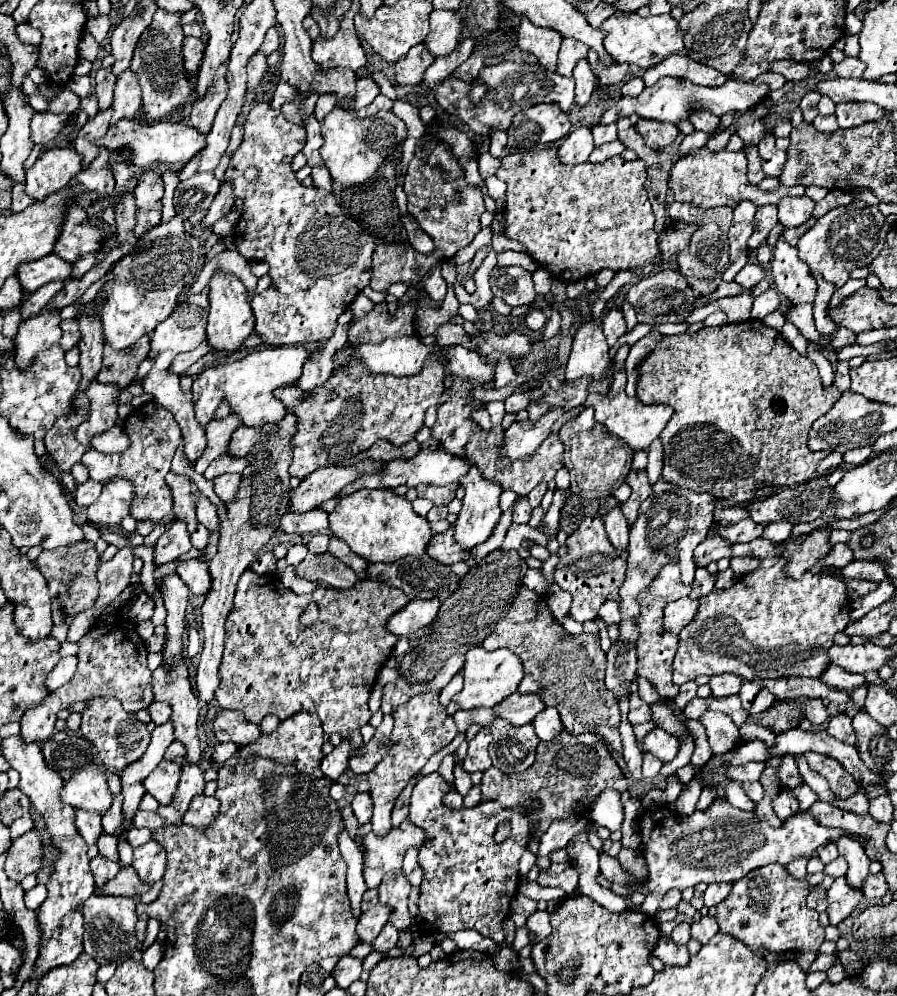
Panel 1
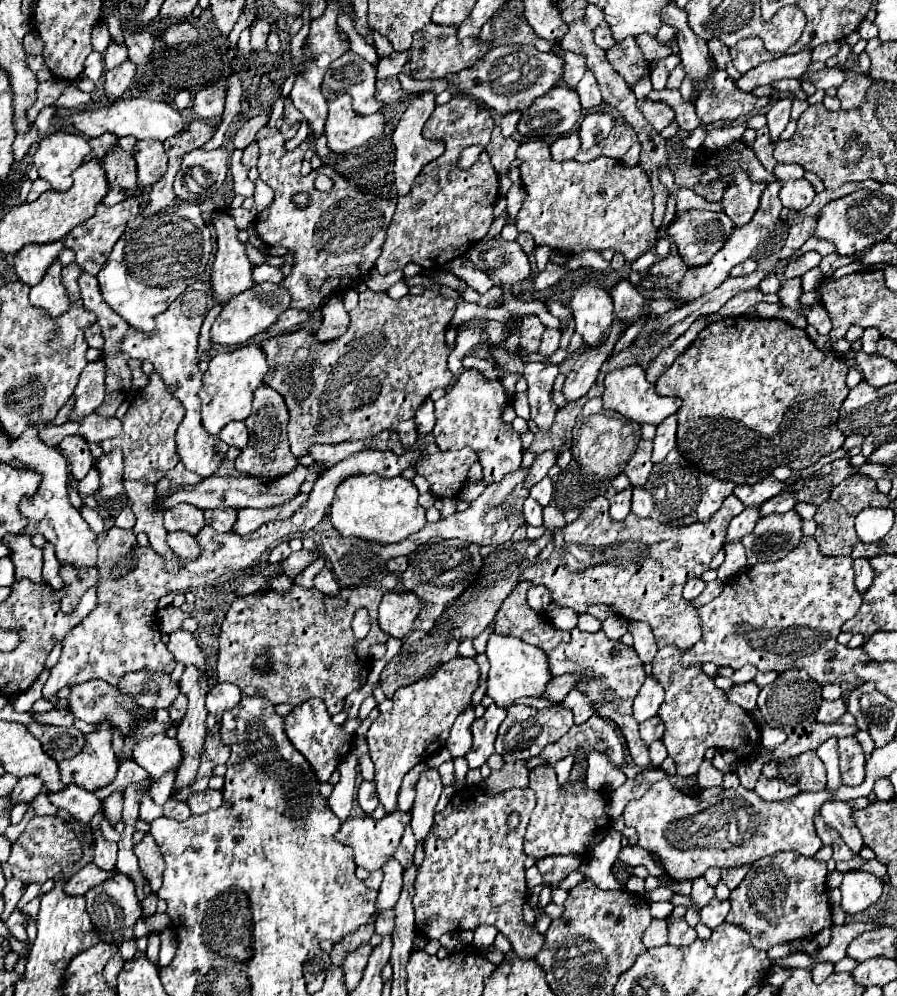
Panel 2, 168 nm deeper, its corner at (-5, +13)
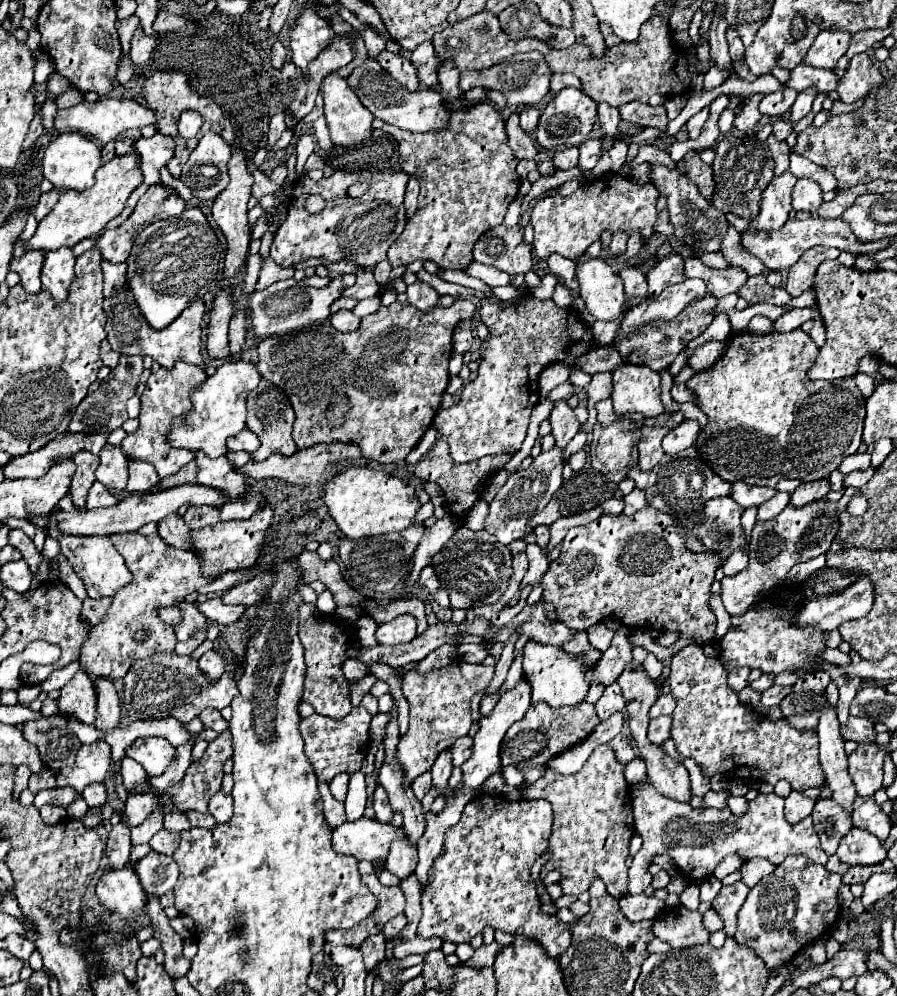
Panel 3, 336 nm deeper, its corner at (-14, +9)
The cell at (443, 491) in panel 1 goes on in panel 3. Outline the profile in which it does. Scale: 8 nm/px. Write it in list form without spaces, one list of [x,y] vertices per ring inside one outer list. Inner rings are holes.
[[[438,439],[436,445],[426,453],[426,457],[422,457],[422,461],[416,465],[414,475],[416,475],[418,479],[426,479],[426,481],[438,483],[438,485],[442,487],[446,499],[448,499],[448,509],[450,509],[450,513],[452,513],[454,517],[458,517],[460,521],[464,521],[464,517],[468,515],[468,511],[472,509],[472,505],[482,497],[482,491],[484,491],[486,481],[488,481],[496,471],[500,471],[512,457],[514,457],[514,453],[506,453],[506,455],[488,455],[488,457],[470,461],[470,463],[456,463],[456,461],[450,457],[446,439]]]

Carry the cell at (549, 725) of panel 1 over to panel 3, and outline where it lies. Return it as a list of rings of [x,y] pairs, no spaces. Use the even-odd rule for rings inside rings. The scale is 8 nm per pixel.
[[[612,683],[606,687],[604,695],[600,697],[600,701],[596,703],[596,713],[598,717],[604,721],[608,719],[612,713],[618,713],[626,707],[626,701],[624,701],[624,695],[622,695],[622,689],[618,683]]]

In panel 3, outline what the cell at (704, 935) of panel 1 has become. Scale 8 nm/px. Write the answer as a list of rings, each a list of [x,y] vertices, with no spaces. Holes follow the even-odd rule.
[[[734,883],[734,885],[722,887],[712,901],[712,907],[716,909],[716,913],[722,917],[724,925],[726,925],[724,931],[728,937],[732,937],[736,931],[736,913],[744,905],[748,891],[750,891],[750,887],[746,887],[744,883]]]

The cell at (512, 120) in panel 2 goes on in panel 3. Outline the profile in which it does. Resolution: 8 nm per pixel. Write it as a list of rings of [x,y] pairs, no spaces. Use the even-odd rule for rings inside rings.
[[[524,107],[522,113],[520,113],[520,127],[526,133],[532,133],[538,125],[538,119],[540,119],[540,109],[538,107]]]

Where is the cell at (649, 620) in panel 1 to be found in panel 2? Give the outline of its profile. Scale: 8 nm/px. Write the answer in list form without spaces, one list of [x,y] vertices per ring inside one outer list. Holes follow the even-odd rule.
[[[729,495],[709,525],[693,523],[693,525],[685,525],[685,527],[659,525],[657,521],[639,519],[633,513],[623,521],[611,521],[607,509],[609,509],[609,501],[605,497],[595,497],[589,503],[589,507],[585,507],[573,523],[565,525],[553,537],[555,551],[551,553],[551,557],[547,561],[531,565],[531,569],[527,569],[527,573],[523,573],[523,579],[533,581],[533,585],[545,585],[551,591],[553,603],[557,603],[561,607],[571,607],[575,613],[585,613],[585,609],[589,605],[605,603],[605,605],[615,607],[617,613],[621,613],[627,619],[649,623],[653,629],[657,647],[693,645],[701,637],[701,629],[699,629],[697,611],[691,609],[689,601],[685,601],[681,595],[683,585],[691,577],[699,577],[703,571],[709,569],[713,555],[725,544],[731,517],[739,515],[739,511],[743,509],[743,503],[735,495]]]

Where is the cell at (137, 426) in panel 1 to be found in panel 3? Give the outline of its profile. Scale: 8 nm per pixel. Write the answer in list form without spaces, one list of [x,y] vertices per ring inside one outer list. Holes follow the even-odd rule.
[[[176,361],[176,365],[172,369],[160,367],[158,373],[152,373],[148,383],[146,383],[146,391],[140,397],[140,427],[136,433],[130,433],[124,441],[122,441],[122,449],[128,457],[132,459],[140,459],[140,461],[148,461],[156,467],[160,477],[168,477],[172,473],[176,473],[180,467],[184,467],[186,463],[190,463],[194,459],[194,453],[188,449],[174,449],[172,445],[168,445],[166,441],[166,433],[172,425],[172,419],[176,415],[184,415],[188,409],[192,409],[190,403],[190,393],[196,385],[200,385],[206,379],[206,373],[202,367],[198,365],[190,365],[184,361]]]

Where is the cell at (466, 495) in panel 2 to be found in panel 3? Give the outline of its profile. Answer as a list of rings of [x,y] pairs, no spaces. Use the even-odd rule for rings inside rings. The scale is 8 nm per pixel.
[[[544,397],[536,403],[536,407],[534,407],[534,411],[532,411],[532,417],[530,417],[530,425],[528,425],[528,435],[526,435],[526,439],[524,439],[524,443],[522,443],[522,449],[520,449],[520,451],[514,455],[514,459],[506,465],[506,467],[510,467],[512,473],[518,469],[518,465],[522,463],[522,459],[526,459],[526,457],[530,455],[530,449],[532,449],[536,437],[538,437],[538,427],[540,427],[540,423],[542,423],[544,419],[548,419],[548,415],[552,413],[552,407],[554,407],[554,401],[544,399]]]

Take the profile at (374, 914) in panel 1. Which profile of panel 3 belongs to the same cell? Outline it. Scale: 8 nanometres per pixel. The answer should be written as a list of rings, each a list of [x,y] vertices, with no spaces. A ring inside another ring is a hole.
[[[408,835],[392,841],[386,869],[400,879],[408,877],[408,873],[412,873],[416,869],[416,853],[418,853],[418,849],[416,849],[416,845],[412,845]]]

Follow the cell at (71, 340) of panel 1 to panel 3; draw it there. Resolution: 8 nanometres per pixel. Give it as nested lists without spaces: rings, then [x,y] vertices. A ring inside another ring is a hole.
[[[104,341],[104,343],[102,343],[100,355],[102,355],[104,365],[106,365],[106,367],[110,367],[110,369],[114,369],[114,367],[118,365],[118,361],[120,361],[120,355],[118,355],[116,351],[112,351],[112,347],[110,347],[110,343],[108,343],[108,341]]]

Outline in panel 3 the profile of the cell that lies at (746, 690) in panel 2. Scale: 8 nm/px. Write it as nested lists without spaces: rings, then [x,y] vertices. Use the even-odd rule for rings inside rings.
[[[774,685],[774,687],[770,687],[768,691],[764,691],[762,693],[762,707],[774,707],[774,705],[778,705],[780,703],[780,699],[786,695],[790,695],[792,693],[792,687],[778,687],[778,685]]]

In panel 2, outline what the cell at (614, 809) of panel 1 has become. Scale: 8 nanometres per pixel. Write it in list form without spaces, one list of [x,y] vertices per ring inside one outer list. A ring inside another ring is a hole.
[[[667,781],[655,783],[641,799],[633,799],[625,805],[625,825],[637,829],[639,847],[653,851],[667,875],[675,881],[697,879],[709,867],[741,867],[779,851],[797,851],[805,857],[813,857],[821,849],[821,841],[815,833],[815,815],[821,805],[837,799],[837,791],[799,793],[787,801],[769,803],[755,791],[745,787],[725,789],[721,795],[709,799],[709,807]]]

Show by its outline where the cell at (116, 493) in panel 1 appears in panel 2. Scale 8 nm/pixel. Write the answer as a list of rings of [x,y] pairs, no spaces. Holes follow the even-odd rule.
[[[111,451],[105,453],[95,467],[101,473],[101,487],[99,487],[99,495],[103,499],[113,499],[117,495],[123,493],[123,453],[119,451]]]

